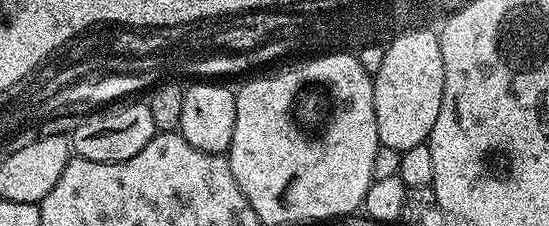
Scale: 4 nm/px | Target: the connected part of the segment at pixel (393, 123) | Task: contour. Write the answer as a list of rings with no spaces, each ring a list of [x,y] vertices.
[[[430,29],[406,30],[390,40],[384,61],[372,77],[376,133],[381,146],[404,152],[412,149],[412,145],[427,142],[432,125],[436,125],[436,117],[440,117],[440,101],[444,97],[444,57],[440,57],[438,36]]]

